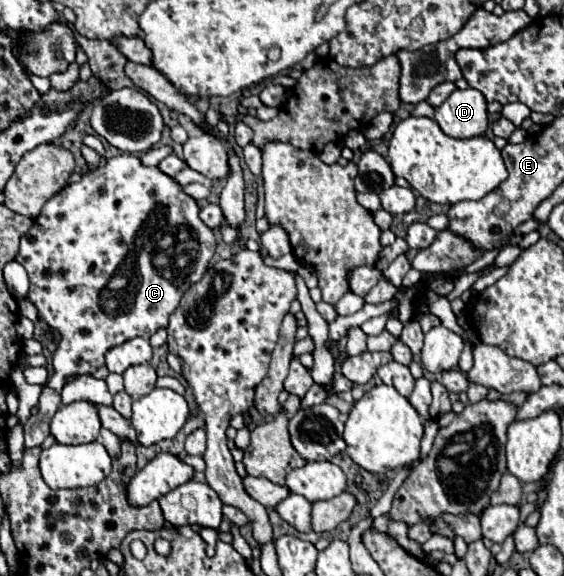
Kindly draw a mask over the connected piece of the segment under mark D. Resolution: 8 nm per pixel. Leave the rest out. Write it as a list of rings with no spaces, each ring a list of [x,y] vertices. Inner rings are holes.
[[[474,88],[454,90],[436,110],[434,120],[452,138],[482,136],[488,128],[486,104],[484,94]]]

